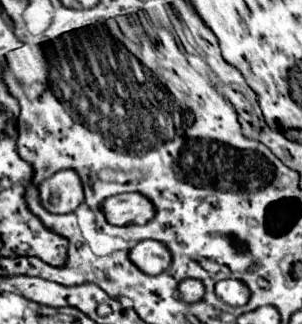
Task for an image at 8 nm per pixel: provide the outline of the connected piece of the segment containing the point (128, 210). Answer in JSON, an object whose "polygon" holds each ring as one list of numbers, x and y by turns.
{"polygon":[[122,193,108,197,106,201,102,201,102,211,110,225,120,225,120,227,130,223,144,225,154,215,152,203,140,193]]}

